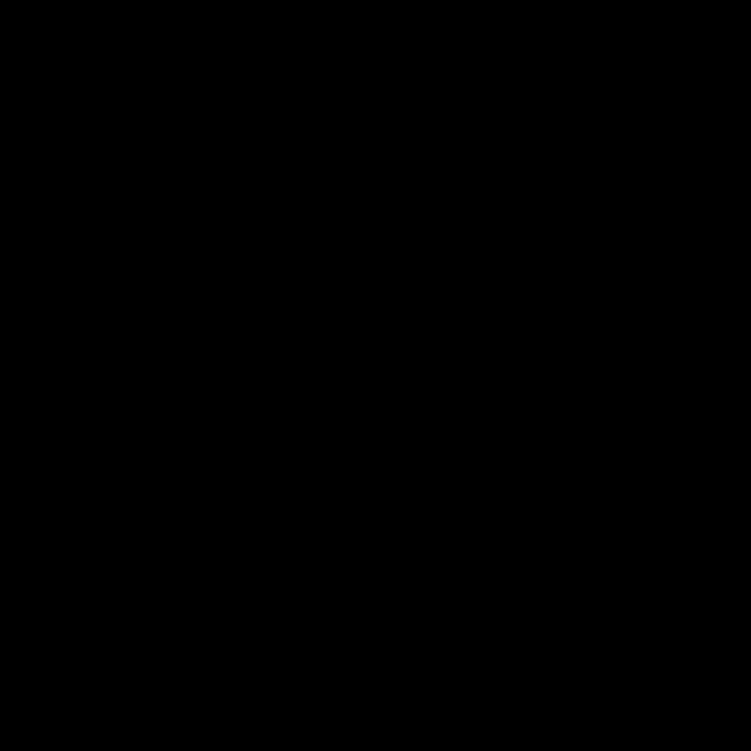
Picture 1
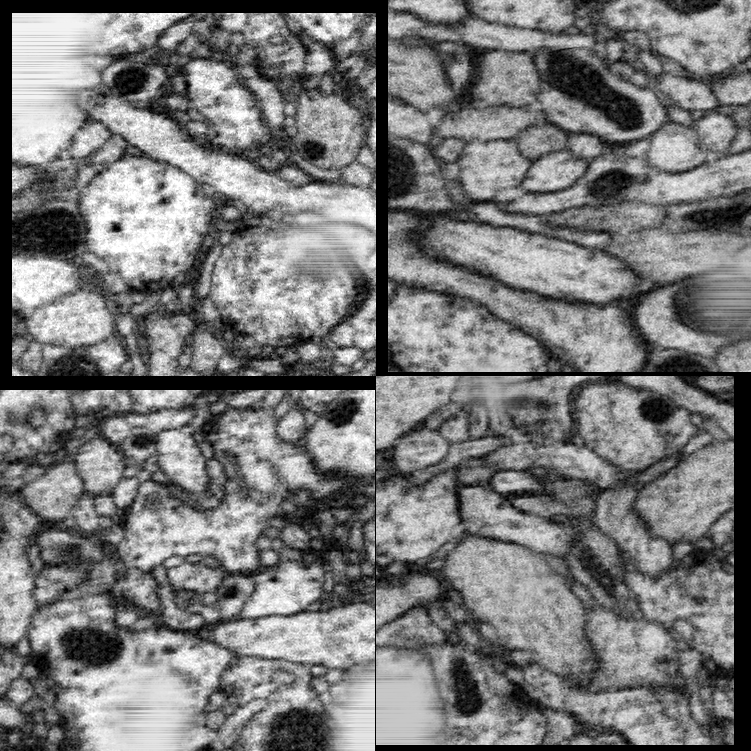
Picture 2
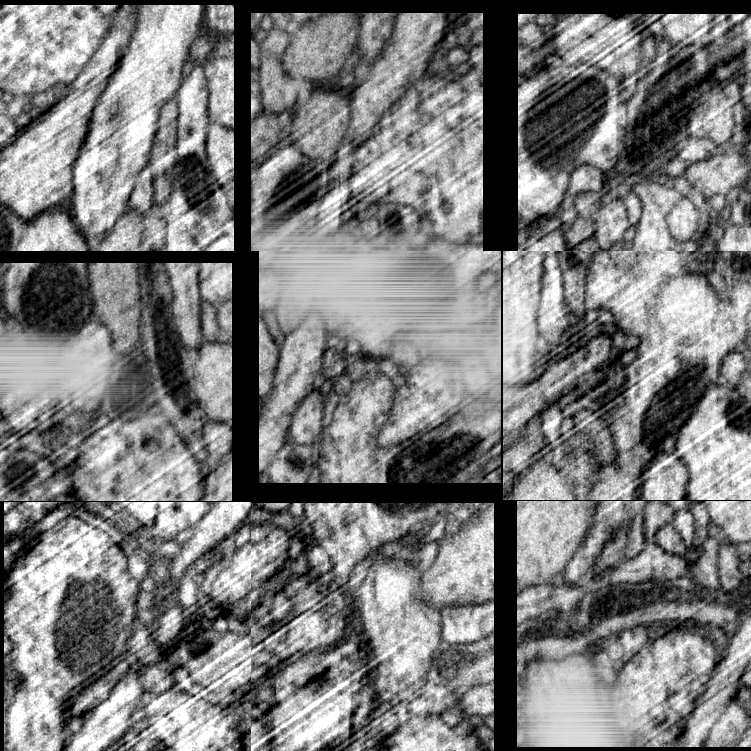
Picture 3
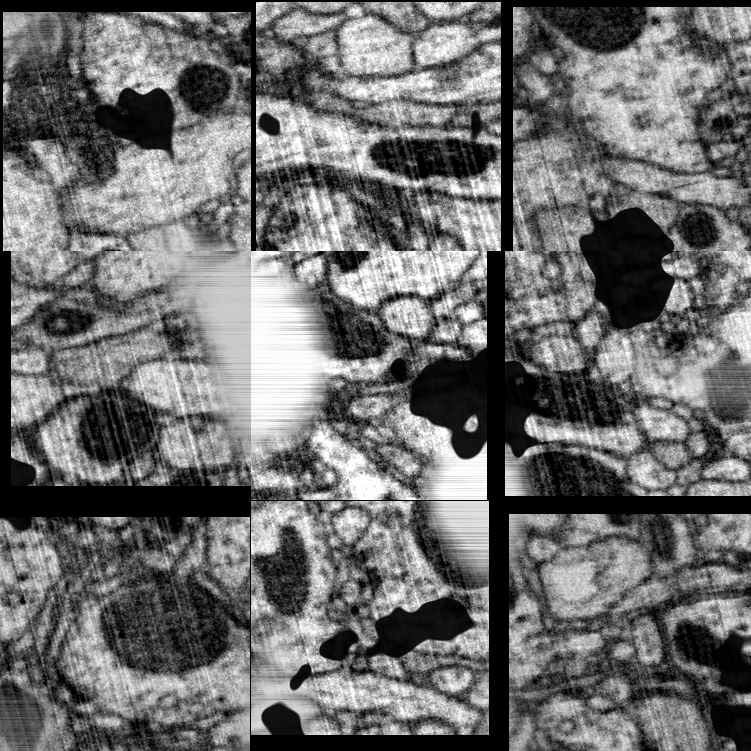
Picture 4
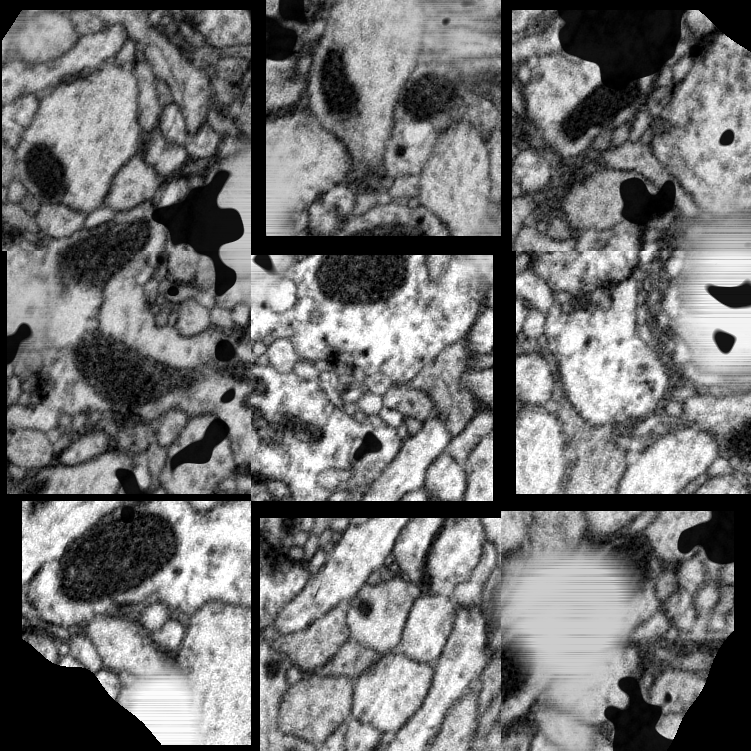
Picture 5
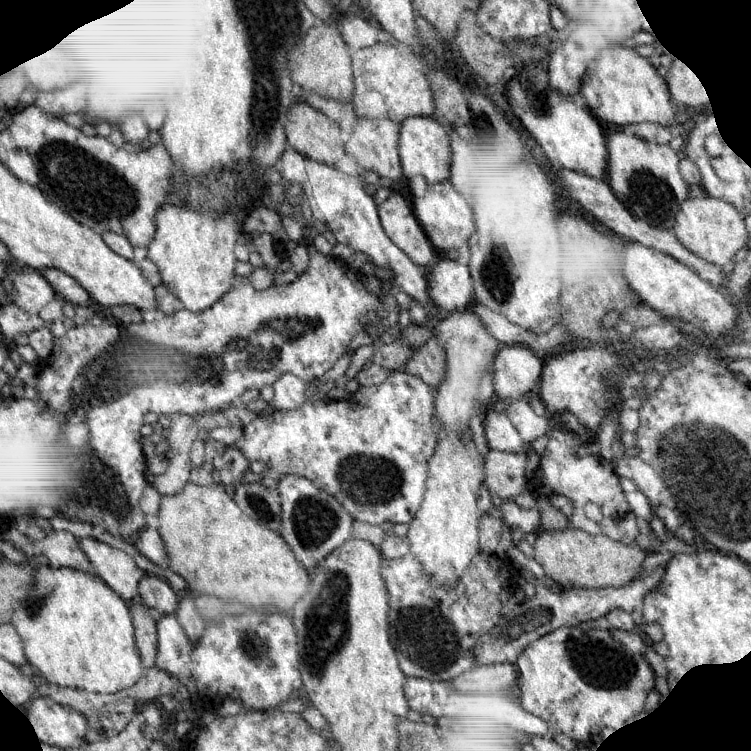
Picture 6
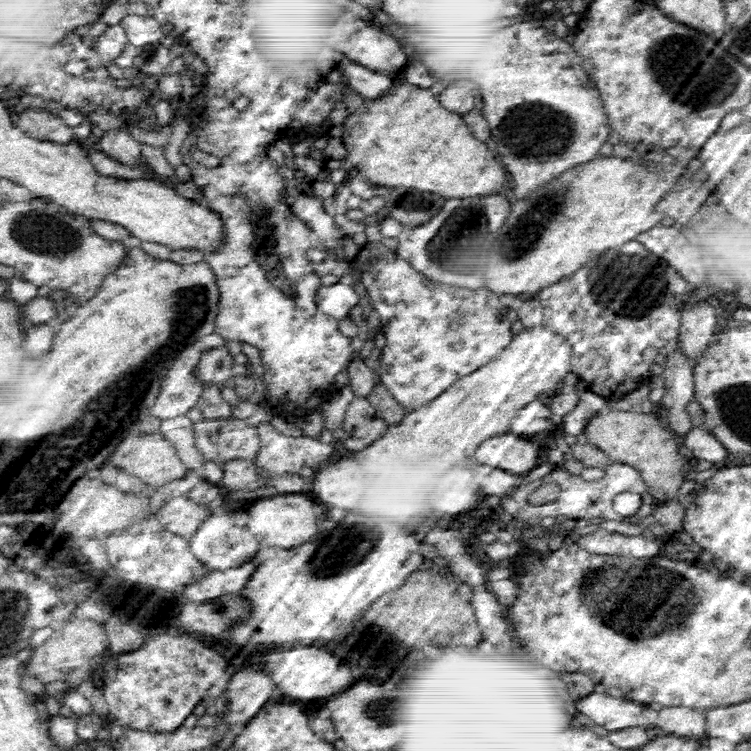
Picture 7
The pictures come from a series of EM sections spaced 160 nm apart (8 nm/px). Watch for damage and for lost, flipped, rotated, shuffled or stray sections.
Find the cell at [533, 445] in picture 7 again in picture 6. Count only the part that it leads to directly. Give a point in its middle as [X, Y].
[502, 435]

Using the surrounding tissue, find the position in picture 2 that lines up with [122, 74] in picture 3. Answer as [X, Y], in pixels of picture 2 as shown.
[501, 282]

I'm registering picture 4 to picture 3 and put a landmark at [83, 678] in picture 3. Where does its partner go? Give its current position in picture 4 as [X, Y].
[222, 631]

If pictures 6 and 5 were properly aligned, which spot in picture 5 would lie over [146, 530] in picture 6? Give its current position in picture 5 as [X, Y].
[149, 230]

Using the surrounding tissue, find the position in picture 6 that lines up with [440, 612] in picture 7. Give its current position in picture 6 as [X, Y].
[608, 299]

